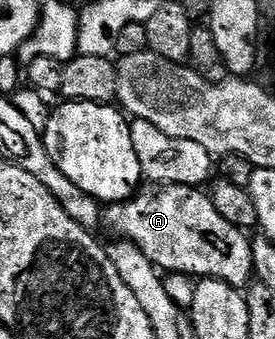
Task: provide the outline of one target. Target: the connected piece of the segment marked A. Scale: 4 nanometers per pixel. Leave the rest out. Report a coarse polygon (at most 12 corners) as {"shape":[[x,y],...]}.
{"shape":[[148,183],[112,225],[159,270],[253,280],[251,240],[209,194]]}

